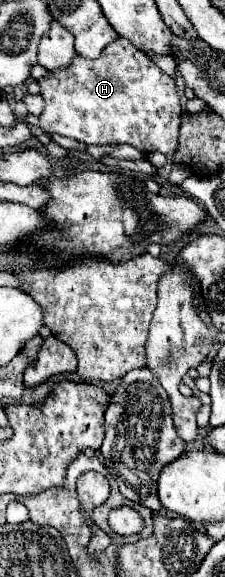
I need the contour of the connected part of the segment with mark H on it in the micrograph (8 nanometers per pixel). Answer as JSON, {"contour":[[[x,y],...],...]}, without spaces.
{"contour":[[[119,38],[109,44],[99,58],[87,60],[77,56],[73,64],[65,70],[49,72],[39,80],[41,96],[45,98],[45,110],[39,116],[39,126],[47,134],[61,134],[73,138],[83,144],[129,144],[139,152],[163,152],[173,154],[179,146],[179,124],[183,116],[181,98],[177,92],[177,84],[171,76],[159,70],[159,66],[149,60],[139,48],[135,48],[129,40]]]}

